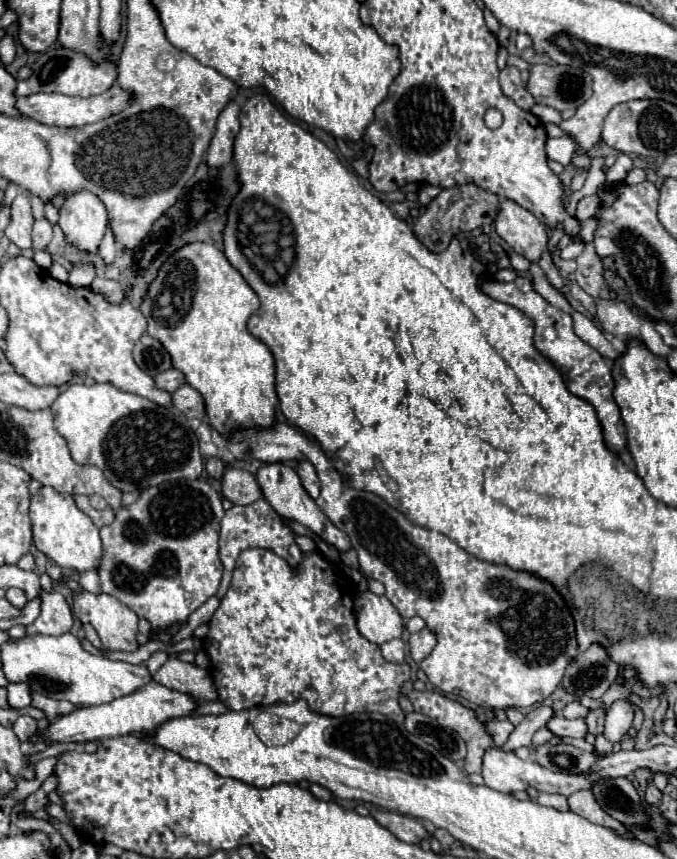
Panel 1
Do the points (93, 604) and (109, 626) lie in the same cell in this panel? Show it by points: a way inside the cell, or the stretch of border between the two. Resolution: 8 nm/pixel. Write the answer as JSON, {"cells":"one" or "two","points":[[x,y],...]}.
{"cells":"one","points":[[98,616]]}

